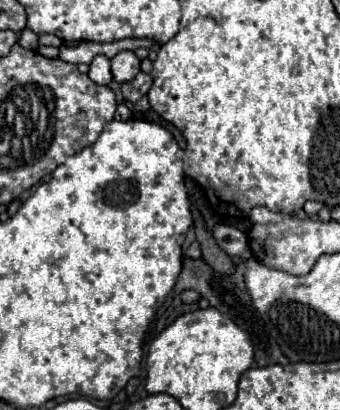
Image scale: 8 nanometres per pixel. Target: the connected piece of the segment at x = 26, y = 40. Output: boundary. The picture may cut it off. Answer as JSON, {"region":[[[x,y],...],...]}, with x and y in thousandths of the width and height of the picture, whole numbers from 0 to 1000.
{"region":[[[76,68],[76,73],[59,83],[53,107],[59,107],[65,117],[82,117],[82,122],[112,122],[112,88],[106,88],[94,73]]]}

